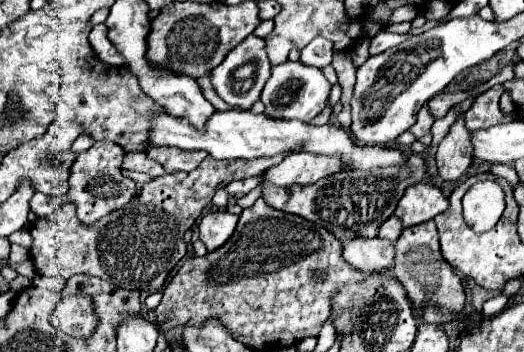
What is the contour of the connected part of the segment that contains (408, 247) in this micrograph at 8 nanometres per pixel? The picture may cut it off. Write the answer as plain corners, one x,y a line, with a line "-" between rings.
432,220
420,226
406,228
404,234
396,240
394,274
404,284
416,314
422,311
422,304
432,304
448,310
458,310
458,312
464,308
466,294
464,294
462,280
452,270
452,266
444,260
440,252
440,242
438,242
438,230

